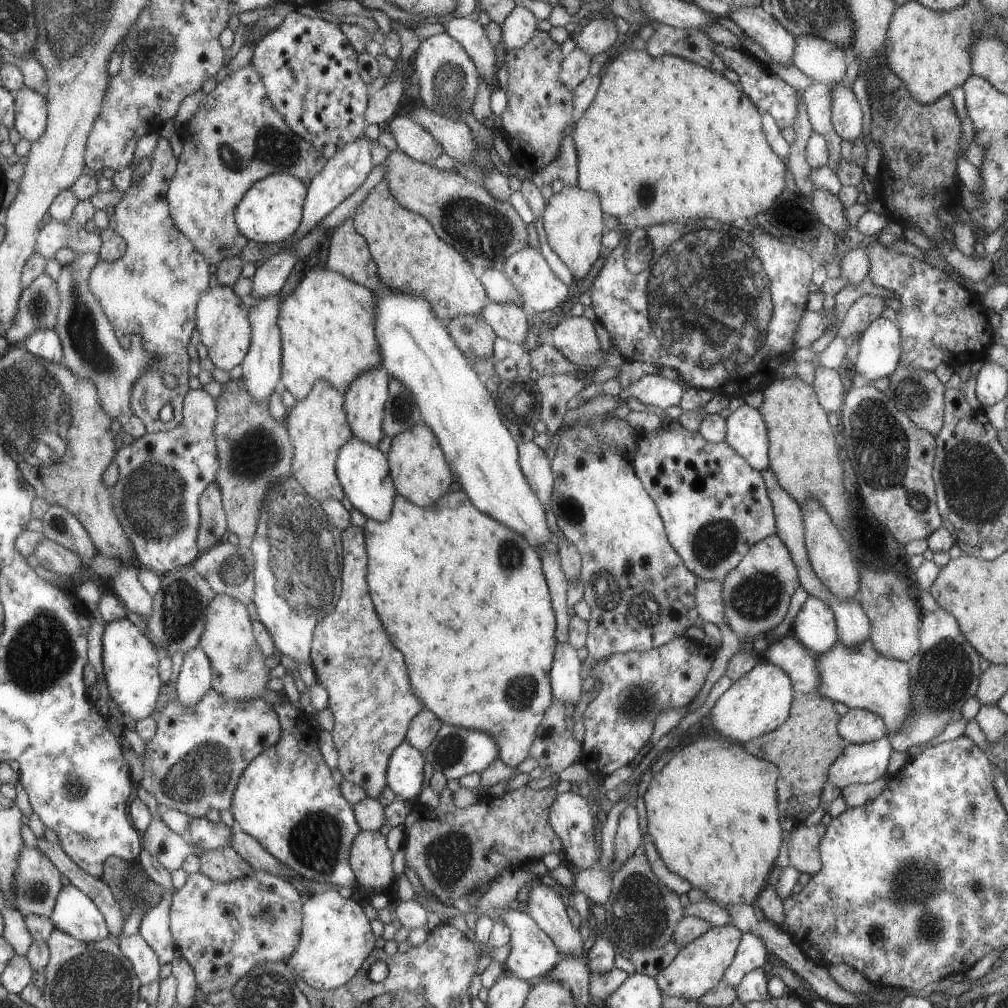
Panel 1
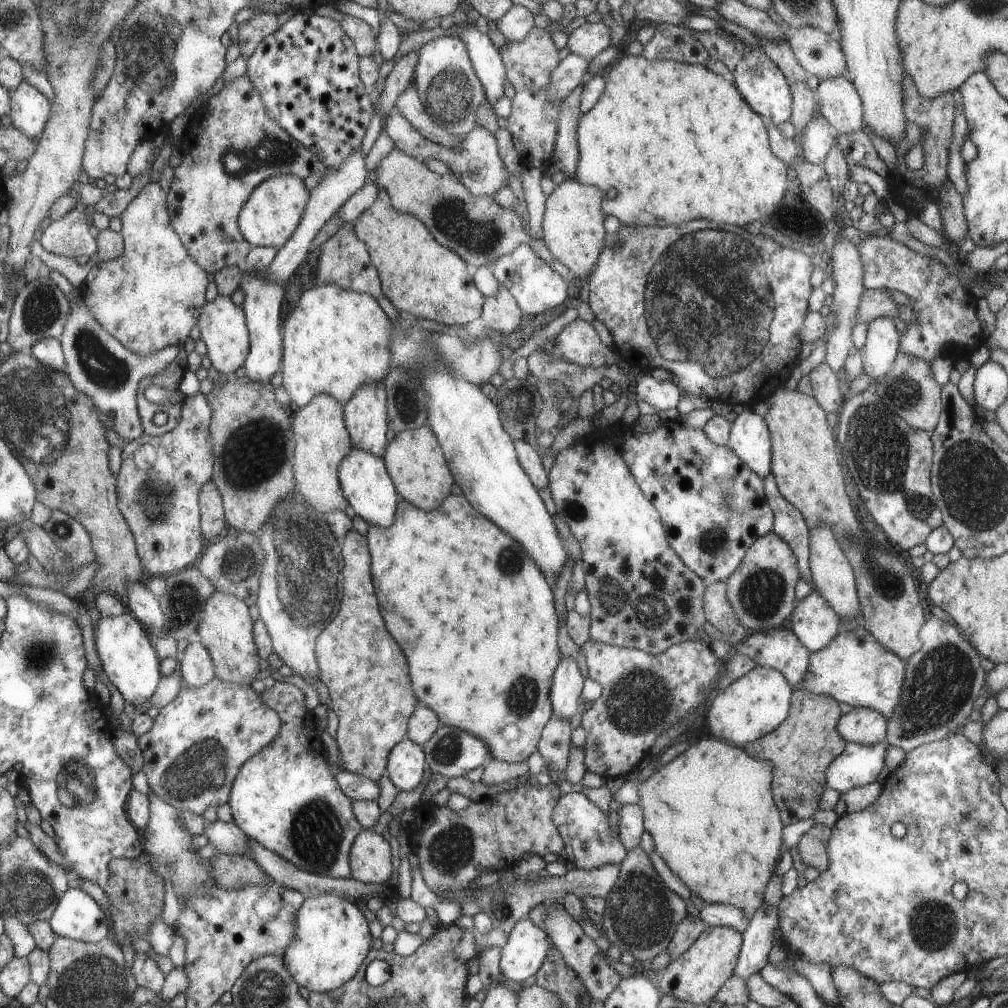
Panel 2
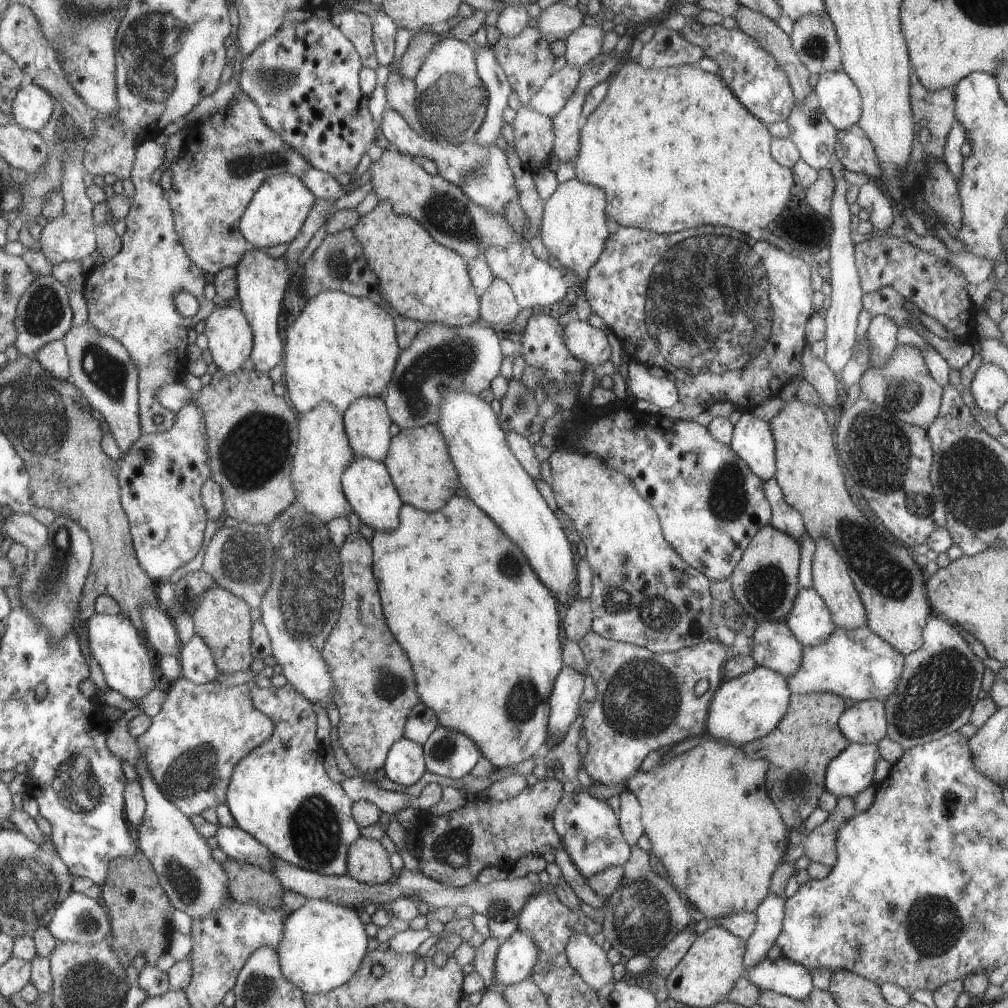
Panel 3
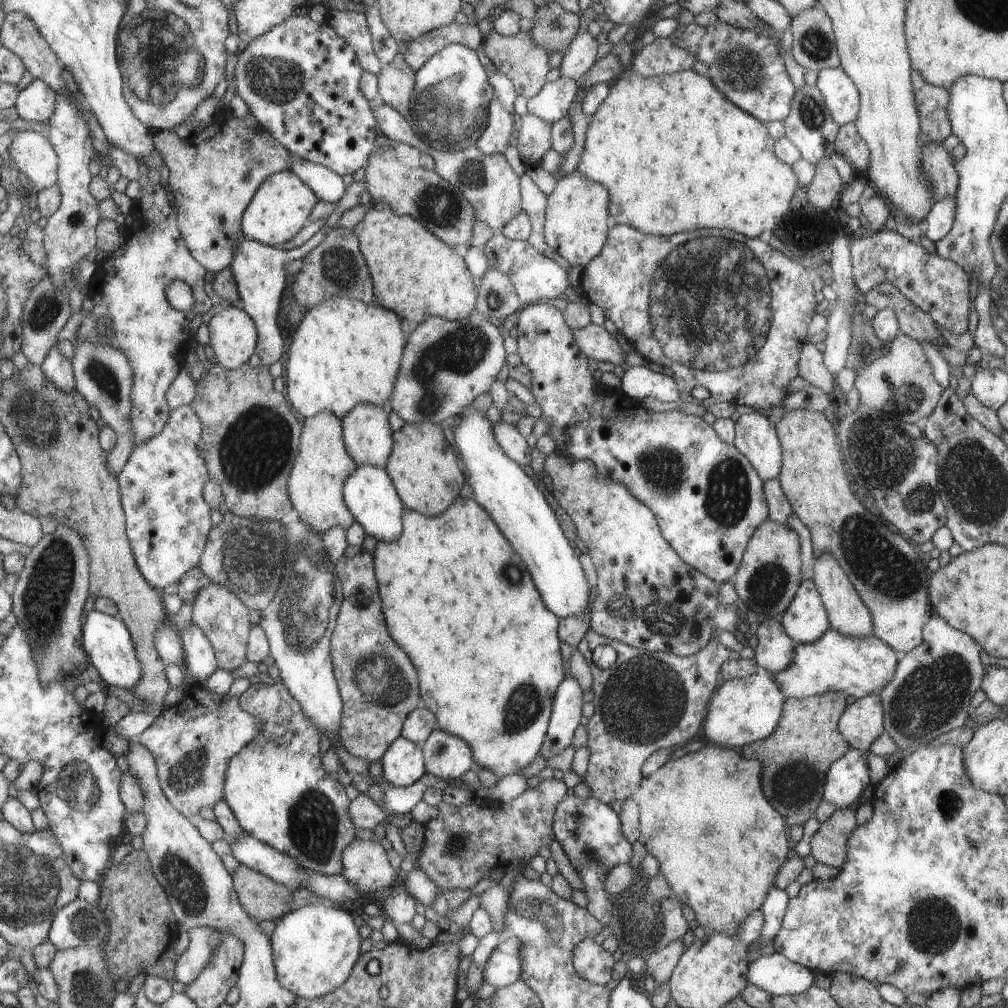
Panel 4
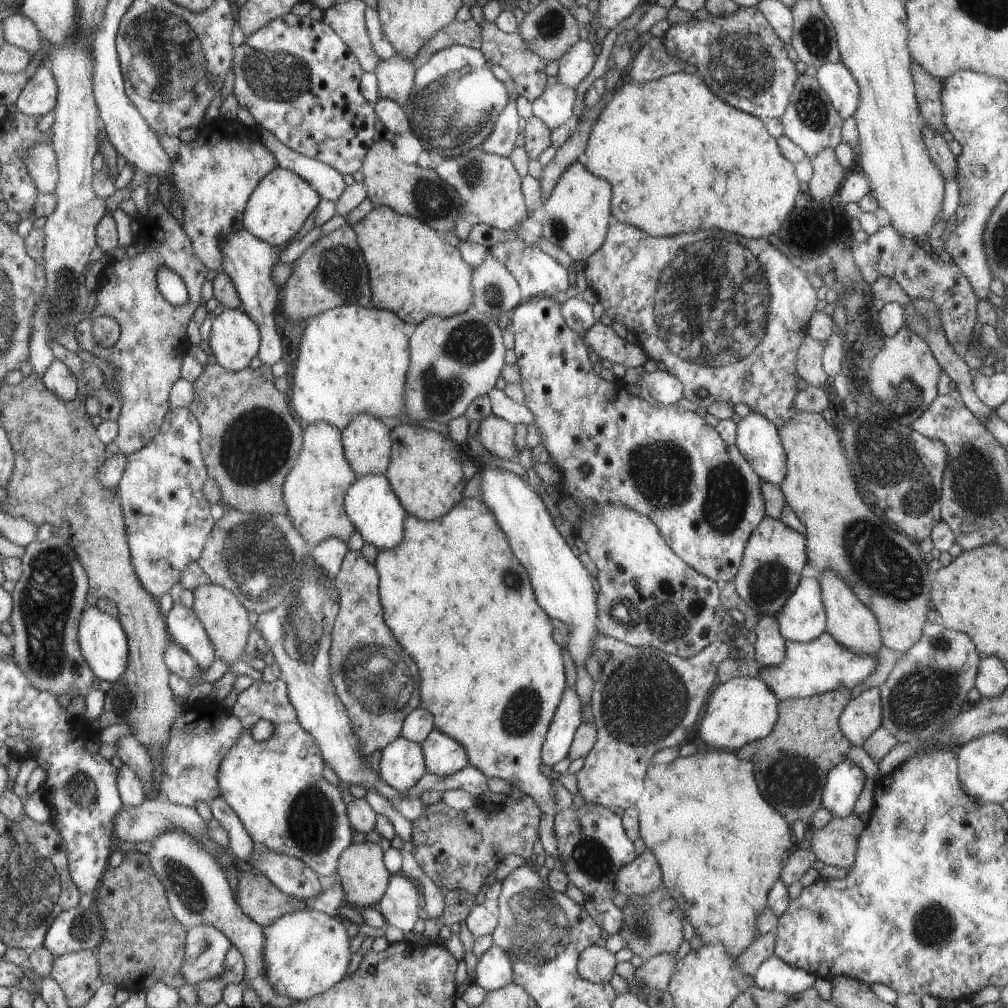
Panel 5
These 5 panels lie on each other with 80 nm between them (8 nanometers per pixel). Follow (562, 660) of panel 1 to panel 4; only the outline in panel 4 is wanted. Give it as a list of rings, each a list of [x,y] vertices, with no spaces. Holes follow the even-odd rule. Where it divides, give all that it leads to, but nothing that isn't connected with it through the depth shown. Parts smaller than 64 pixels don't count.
[[[569,675],[559,683],[551,707],[549,726],[538,752],[545,760],[563,752],[572,742],[574,730],[579,726],[584,692],[577,681]]]

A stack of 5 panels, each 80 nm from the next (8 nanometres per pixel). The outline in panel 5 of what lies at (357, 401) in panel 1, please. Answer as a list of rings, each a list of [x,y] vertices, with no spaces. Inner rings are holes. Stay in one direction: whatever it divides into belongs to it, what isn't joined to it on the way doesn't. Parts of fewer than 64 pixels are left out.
[[[367,412],[343,430],[347,460],[358,476],[386,474],[390,465],[391,428],[377,416]]]

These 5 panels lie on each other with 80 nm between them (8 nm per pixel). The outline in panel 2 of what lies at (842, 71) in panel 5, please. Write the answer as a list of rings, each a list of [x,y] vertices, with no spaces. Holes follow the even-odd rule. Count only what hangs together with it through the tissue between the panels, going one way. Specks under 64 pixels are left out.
[[[847,74],[820,80],[815,89],[820,114],[837,133],[863,127],[863,107],[858,91]]]

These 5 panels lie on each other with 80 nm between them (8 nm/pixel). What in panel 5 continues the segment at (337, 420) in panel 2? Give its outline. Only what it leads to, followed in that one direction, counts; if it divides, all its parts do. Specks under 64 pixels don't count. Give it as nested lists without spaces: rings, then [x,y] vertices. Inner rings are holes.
[[[317,420],[308,426],[304,432],[303,451],[298,464],[287,476],[284,494],[289,508],[287,514],[312,550],[333,536],[347,542],[356,532],[346,510],[345,496],[357,478],[355,468],[347,460],[343,432],[327,420]]]

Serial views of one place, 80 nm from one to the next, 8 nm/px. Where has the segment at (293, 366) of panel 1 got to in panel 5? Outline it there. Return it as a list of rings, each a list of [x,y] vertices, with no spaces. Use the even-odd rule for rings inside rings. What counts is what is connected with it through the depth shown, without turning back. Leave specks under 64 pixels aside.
[[[341,304],[313,316],[304,326],[293,368],[290,402],[295,413],[309,426],[317,420],[327,420],[341,432],[363,412],[381,418],[387,426],[389,418],[399,418],[403,414],[403,384],[410,359],[409,340],[402,332],[403,324],[397,314],[387,309],[367,308],[361,304]]]

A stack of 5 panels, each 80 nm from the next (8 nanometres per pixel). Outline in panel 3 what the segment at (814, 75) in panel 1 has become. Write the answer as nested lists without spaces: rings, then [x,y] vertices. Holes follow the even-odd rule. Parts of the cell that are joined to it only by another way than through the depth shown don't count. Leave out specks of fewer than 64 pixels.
[[[801,15],[792,22],[789,40],[810,74],[842,70],[839,45],[828,15]]]

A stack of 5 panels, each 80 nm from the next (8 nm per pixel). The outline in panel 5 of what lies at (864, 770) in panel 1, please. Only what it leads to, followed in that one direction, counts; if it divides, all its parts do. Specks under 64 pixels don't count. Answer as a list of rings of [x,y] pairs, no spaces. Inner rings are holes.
[[[847,758],[831,768],[823,788],[822,806],[829,810],[832,816],[845,818],[853,811],[859,790],[865,781],[863,772]]]

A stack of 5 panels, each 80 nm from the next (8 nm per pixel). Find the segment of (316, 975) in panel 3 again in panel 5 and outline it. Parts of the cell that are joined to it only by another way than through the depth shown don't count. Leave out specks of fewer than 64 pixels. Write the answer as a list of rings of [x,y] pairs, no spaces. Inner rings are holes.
[[[313,909],[288,913],[273,925],[265,927],[267,976],[271,978],[269,982],[275,984],[277,992],[281,992],[283,996],[289,996],[294,1002],[309,1000],[309,998],[329,991],[335,984],[344,980],[353,954],[353,948],[351,948],[351,939],[353,938],[347,932],[348,924],[341,916],[333,916]]]

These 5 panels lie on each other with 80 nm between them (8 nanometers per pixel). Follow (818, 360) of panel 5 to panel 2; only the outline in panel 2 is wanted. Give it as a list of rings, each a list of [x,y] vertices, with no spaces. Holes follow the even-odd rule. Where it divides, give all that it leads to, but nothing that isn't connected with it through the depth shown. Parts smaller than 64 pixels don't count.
[[[819,363],[807,374],[812,396],[827,412],[839,409],[843,394],[839,391],[835,371],[827,363]]]

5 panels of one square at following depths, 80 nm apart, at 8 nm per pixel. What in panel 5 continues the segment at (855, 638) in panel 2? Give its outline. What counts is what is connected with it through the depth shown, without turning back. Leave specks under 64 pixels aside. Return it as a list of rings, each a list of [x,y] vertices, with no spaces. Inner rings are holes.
[[[824,631],[822,635],[807,643],[786,642],[786,655],[781,664],[759,667],[757,678],[767,684],[767,688],[775,694],[779,702],[787,698],[807,698],[812,695],[836,690],[837,688],[851,688],[866,680],[875,670],[876,654],[861,656],[853,654],[843,644],[839,644],[830,633]]]

